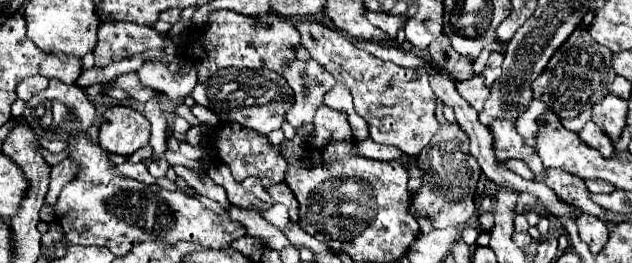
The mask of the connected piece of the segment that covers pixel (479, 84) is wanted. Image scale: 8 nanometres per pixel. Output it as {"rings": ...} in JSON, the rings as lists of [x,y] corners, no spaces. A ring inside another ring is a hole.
{"rings":[[[478,74],[478,76],[470,78],[470,80],[460,82],[460,84],[458,84],[458,92],[460,92],[462,98],[464,98],[466,102],[470,102],[470,106],[476,108],[478,112],[482,110],[486,98],[488,98],[488,94],[490,94],[490,90],[484,86],[482,74]]]}

